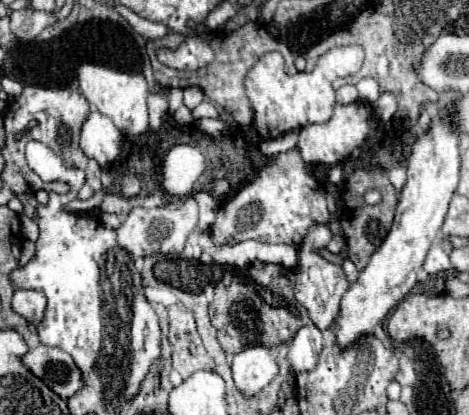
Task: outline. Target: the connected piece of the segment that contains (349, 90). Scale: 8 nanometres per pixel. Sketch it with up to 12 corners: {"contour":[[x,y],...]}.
{"contour":[[341,86],[337,90],[339,104],[357,102],[355,86]]}

